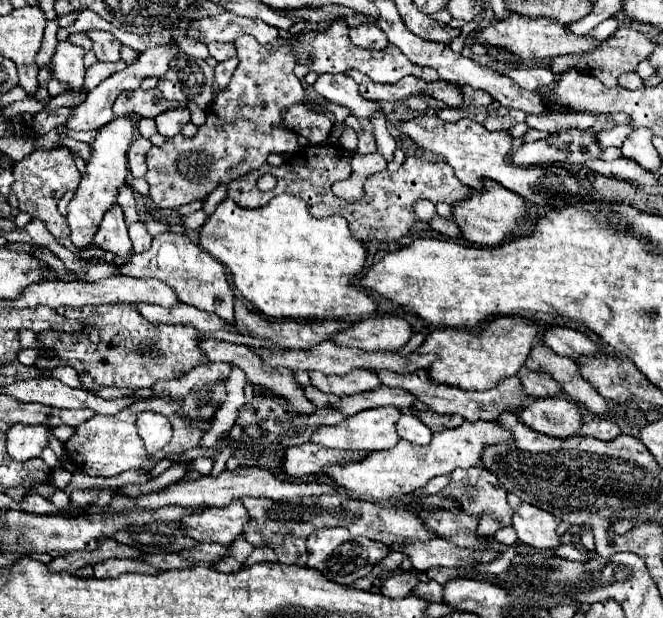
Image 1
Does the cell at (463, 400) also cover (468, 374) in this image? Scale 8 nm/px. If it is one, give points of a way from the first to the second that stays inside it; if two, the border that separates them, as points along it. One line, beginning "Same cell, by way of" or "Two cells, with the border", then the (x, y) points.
Two cells, with the border (428, 370), (431, 379), (435, 383), (444, 383), (460, 387), (461, 389), (477, 391), (496, 387), (496, 384), (502, 383), (505, 379), (518, 376)

